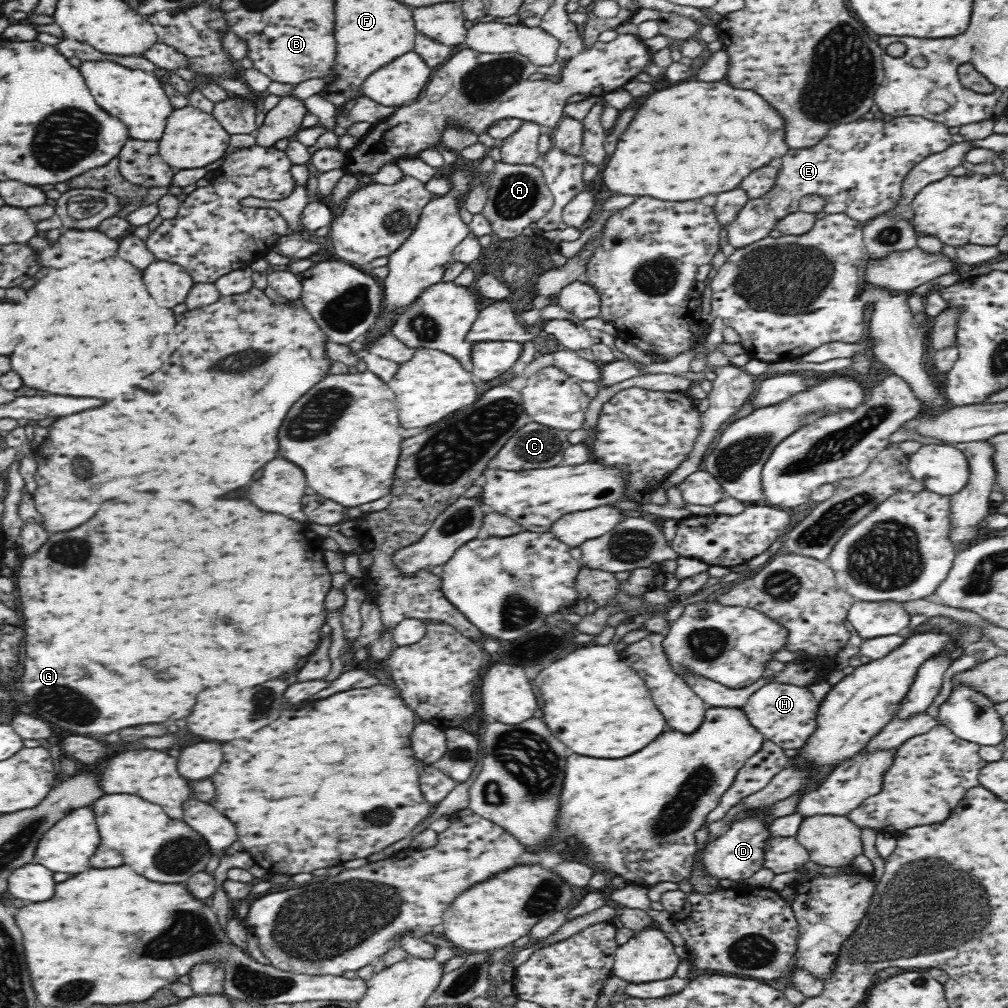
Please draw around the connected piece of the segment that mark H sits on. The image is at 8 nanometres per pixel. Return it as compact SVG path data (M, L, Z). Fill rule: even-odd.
M773 681L756 690L742 706L750 723L764 738L782 749L802 749L817 728L820 702L806 686Z

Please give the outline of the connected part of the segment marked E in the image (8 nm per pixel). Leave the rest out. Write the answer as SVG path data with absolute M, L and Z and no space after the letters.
M921 116L892 117L892 120L858 119L831 128L828 134L813 147L790 149L782 157L775 185L760 198L750 198L738 216L728 226L728 243L736 249L746 248L767 238L777 222L797 211L800 198L808 194L822 196L828 214L847 214L858 222L866 222L878 214L888 212L900 198L902 180L920 161L930 154L941 152L954 144L949 128L942 122L934 122Z

